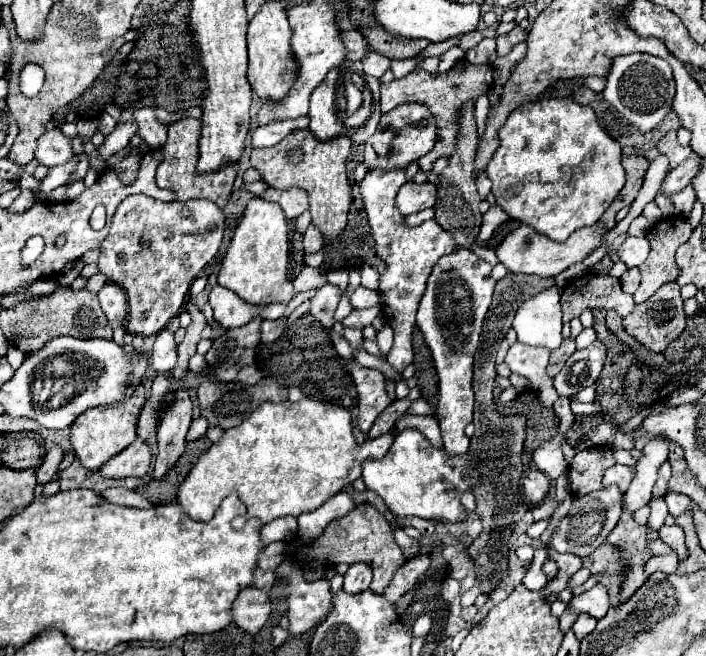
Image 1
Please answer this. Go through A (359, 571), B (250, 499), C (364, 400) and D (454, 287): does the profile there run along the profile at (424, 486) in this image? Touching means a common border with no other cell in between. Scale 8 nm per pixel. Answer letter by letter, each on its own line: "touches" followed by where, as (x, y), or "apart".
A: apart
B: touches (376, 458)
C: apart
D: touches (453, 456)

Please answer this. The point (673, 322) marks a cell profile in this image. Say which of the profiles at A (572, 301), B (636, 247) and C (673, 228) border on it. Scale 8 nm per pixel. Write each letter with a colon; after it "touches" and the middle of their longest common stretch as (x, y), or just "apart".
A: touches (630, 311)
B: apart
C: touches (655, 291)

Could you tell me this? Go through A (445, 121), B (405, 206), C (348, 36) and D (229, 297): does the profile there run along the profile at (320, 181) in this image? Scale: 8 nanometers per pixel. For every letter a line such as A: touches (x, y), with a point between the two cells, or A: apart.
A: apart
B: apart
C: apart
D: apart

